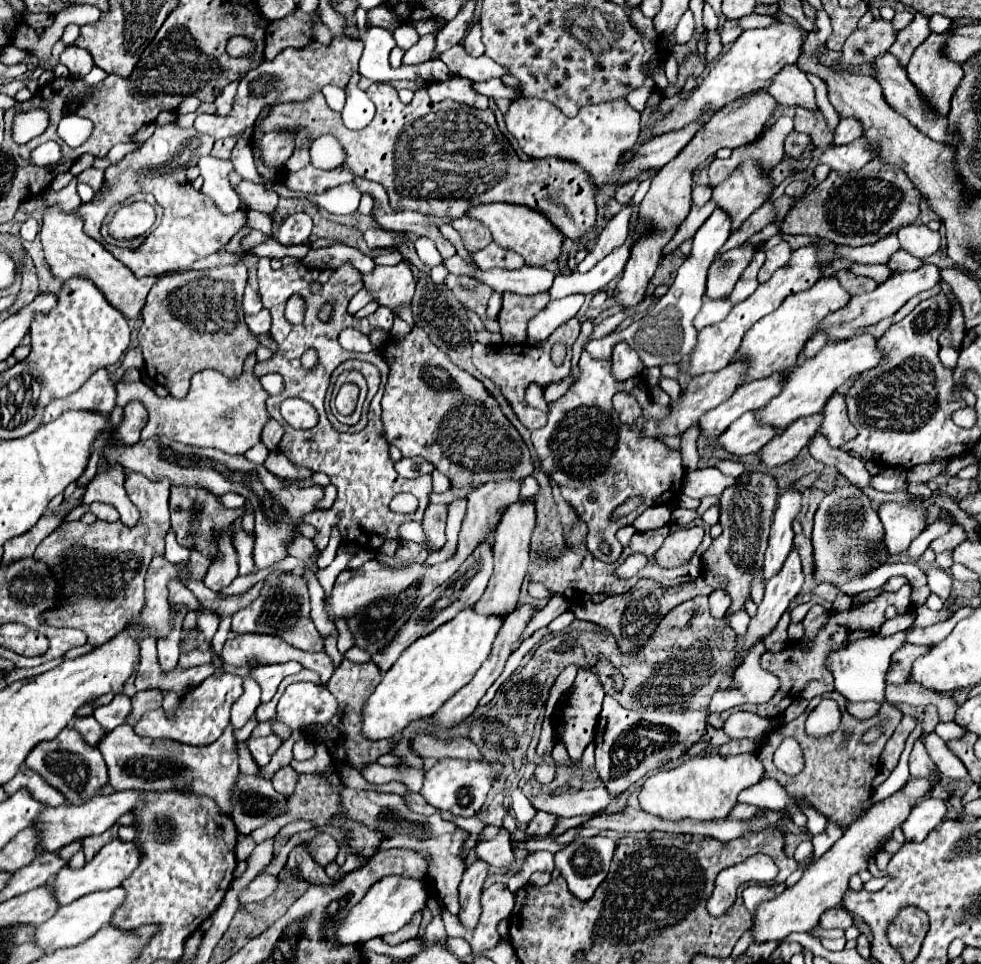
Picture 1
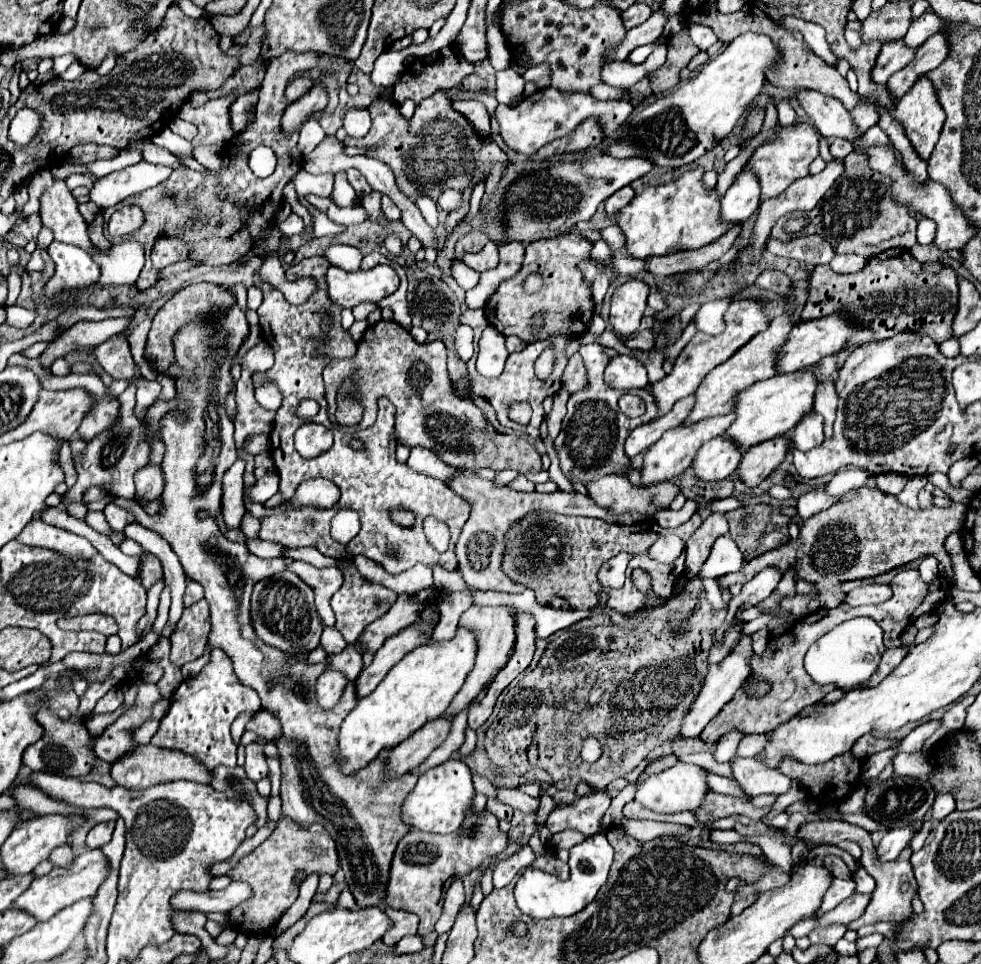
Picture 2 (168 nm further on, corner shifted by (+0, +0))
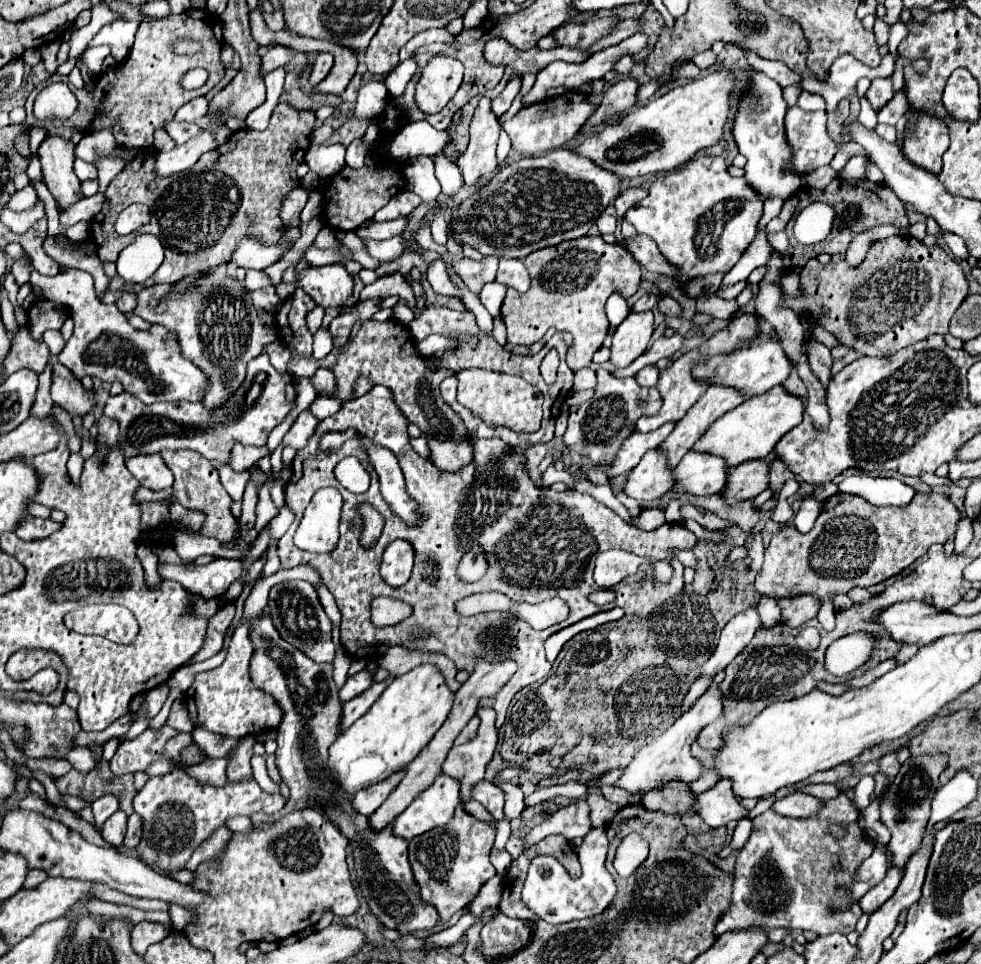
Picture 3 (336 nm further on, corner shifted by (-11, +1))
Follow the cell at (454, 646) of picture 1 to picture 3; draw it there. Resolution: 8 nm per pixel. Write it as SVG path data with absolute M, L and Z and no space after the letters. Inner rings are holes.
M423 663L405 675L395 677L371 709L347 727L329 747L329 769L335 771L339 785L349 795L355 795L361 787L379 783L393 771L409 765L439 731L453 701L455 691L449 689L437 665Z

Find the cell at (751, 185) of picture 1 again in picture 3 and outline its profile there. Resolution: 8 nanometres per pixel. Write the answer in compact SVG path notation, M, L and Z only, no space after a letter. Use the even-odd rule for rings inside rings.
M789 107L785 115L785 133L791 147L791 169L807 175L817 167L831 163L839 145L827 135L827 111L803 111Z

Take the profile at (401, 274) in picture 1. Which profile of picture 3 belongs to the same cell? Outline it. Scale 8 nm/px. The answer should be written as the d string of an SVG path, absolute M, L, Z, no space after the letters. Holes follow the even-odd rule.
M333 263L333 265L325 265L325 267L309 267L305 271L299 273L299 281L295 283L297 287L301 287L305 293L309 293L317 305L321 307L339 307L343 305L351 295L353 295L353 289L355 289L355 279L351 273L347 273L345 265L341 263Z

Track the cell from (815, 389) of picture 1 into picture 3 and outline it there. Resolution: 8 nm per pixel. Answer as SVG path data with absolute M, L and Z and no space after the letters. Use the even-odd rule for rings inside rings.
M777 385L761 395L749 397L745 403L719 417L719 421L715 421L711 429L707 429L707 433L693 445L693 449L725 457L729 467L737 467L749 459L763 459L773 451L777 441L785 433L789 433L803 421L803 411L805 411L805 399Z

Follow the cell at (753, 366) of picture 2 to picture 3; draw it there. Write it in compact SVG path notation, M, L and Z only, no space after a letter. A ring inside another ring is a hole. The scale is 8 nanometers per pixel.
M711 385L703 397L687 411L687 415L675 425L673 433L661 443L667 451L669 465L677 465L681 457L695 445L699 437L729 409L735 409L745 401L745 393L725 385Z

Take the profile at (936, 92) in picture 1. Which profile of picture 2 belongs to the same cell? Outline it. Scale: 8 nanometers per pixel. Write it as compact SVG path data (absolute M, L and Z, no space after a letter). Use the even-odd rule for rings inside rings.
M926 76L920 78L890 114L896 118L896 122L902 124L906 138L910 140L916 154L928 160L946 120L930 80Z

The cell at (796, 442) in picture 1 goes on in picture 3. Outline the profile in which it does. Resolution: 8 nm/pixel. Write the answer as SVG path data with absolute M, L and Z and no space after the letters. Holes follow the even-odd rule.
M751 459L739 467L733 467L727 477L727 489L723 495L727 503L737 503L741 499L753 499L761 491L769 487L771 461L767 459Z

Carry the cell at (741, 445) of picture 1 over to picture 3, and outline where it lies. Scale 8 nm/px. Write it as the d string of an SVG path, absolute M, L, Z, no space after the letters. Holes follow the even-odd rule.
M691 449L675 467L675 489L693 495L713 495L725 489L729 467L723 457Z

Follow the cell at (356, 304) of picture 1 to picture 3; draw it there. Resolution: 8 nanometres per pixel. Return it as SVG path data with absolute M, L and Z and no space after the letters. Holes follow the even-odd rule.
M319 327L317 331L315 331L315 335L313 335L313 357L315 359L321 359L321 357L325 357L331 349L333 349L333 337L331 337L331 331L329 329L323 329L323 327Z

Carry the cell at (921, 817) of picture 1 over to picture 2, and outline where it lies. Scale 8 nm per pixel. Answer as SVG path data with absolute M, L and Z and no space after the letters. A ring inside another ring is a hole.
M910 826L888 830L886 836L880 840L880 844L876 846L876 856L880 858L880 862L894 860L904 850L904 846L912 840L912 836L916 836L916 832Z

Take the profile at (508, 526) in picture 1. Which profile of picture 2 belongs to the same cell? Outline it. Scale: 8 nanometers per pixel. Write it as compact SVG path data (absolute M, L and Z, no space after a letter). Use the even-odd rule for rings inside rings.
M470 606L462 616L460 616L460 624L466 630L472 630L476 634L476 642L478 642L478 654L476 654L476 664L470 670L464 686L460 688L460 694L456 694L456 698L452 700L452 706L448 706L448 710L444 710L444 718L454 718L456 714L460 714L466 706L470 706L470 702L484 690L488 688L488 684L498 676L498 672L508 664L508 654L514 646L514 620L510 614L508 606L500 606L500 608L478 608L478 606Z

